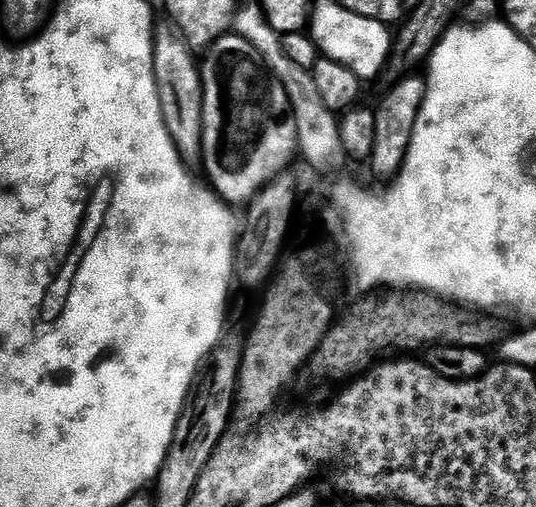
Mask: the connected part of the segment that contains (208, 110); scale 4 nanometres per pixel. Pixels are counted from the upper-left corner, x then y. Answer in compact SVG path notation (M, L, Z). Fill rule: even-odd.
M241 34L220 36L204 53L205 61L202 59L199 64L203 86L203 165L212 191L230 206L248 205L262 188L288 169L285 167L299 152L297 126L289 110L287 94L276 76L267 71L262 53L257 53L249 40L252 39Z

